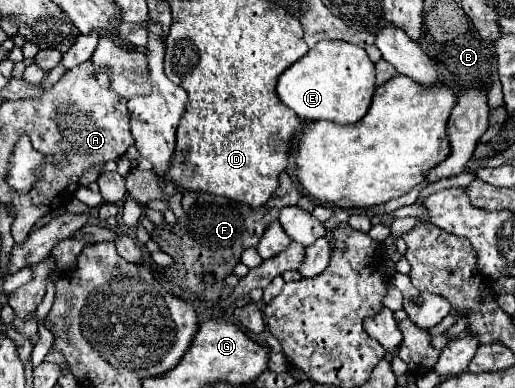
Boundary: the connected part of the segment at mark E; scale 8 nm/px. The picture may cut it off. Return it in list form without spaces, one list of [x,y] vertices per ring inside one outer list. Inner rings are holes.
[[[334,40],[318,42],[306,56],[288,66],[276,82],[280,102],[302,120],[330,120],[336,124],[356,124],[368,112],[374,90],[374,64],[366,50]]]

